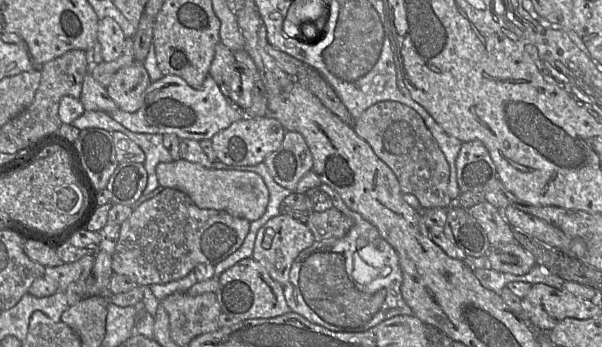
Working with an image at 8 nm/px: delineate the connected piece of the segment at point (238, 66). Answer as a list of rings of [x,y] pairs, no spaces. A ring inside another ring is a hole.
[[[219,42],[215,46],[209,76],[217,83],[224,96],[239,107],[245,105],[245,94],[241,93],[240,84],[237,83],[241,70],[245,70],[245,67],[235,59],[234,52]]]

